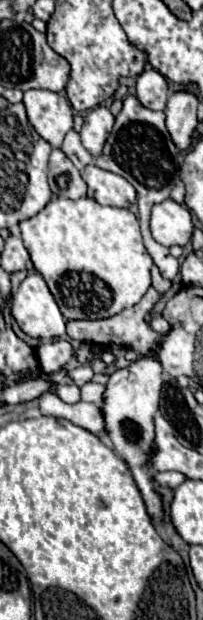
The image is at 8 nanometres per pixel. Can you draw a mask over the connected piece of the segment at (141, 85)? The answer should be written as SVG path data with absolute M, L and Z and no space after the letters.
M146 68L136 80L136 98L150 110L164 110L168 100L166 78L154 68Z

